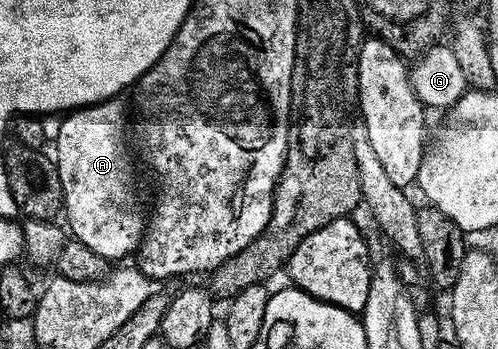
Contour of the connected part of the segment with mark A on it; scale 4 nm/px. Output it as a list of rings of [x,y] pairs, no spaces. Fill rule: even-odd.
[[[112,98],[110,100],[101,100],[97,104],[89,104],[85,108],[76,108],[64,115],[61,122],[60,134],[53,141],[53,159],[55,161],[55,168],[59,172],[61,178],[61,190],[63,191],[63,212],[67,216],[66,227],[69,229],[70,235],[74,239],[84,243],[89,249],[95,251],[97,254],[103,256],[107,262],[112,260],[119,260],[122,256],[127,256],[136,251],[139,243],[143,240],[145,231],[145,208],[139,205],[139,196],[135,193],[135,180],[131,177],[131,160],[127,157],[127,128],[129,132],[129,120],[127,124],[127,112],[123,109],[122,99]]]

